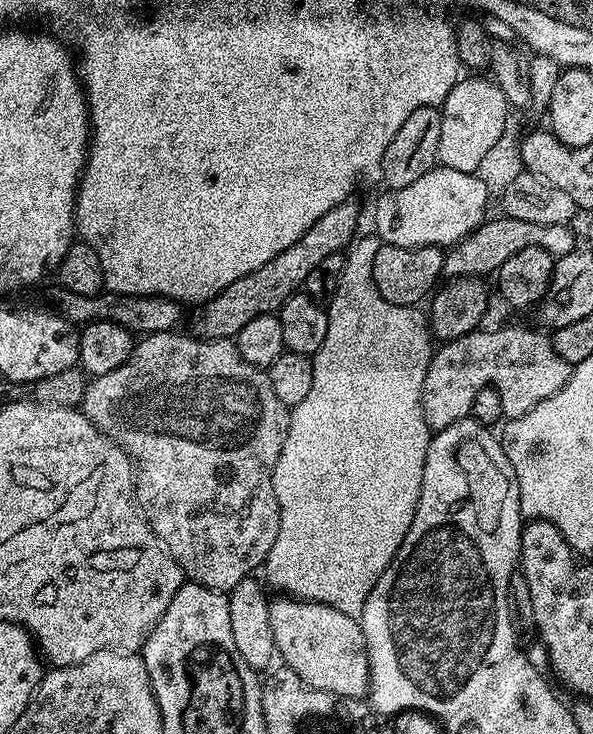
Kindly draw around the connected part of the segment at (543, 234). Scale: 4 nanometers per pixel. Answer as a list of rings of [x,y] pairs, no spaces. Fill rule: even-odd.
[[[485,219],[484,223],[465,240],[461,240],[459,244],[444,252],[443,275],[445,277],[474,276],[488,278],[491,272],[492,275],[499,273],[500,267],[510,258],[514,258],[514,254],[519,250],[524,250],[526,246],[538,246],[550,253],[553,258],[565,256],[575,251],[577,247],[573,229],[569,225],[523,222],[522,219],[499,219]]]

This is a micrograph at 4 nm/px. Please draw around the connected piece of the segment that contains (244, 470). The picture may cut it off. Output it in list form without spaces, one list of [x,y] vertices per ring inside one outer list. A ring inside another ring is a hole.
[[[173,330],[155,332],[143,337],[133,347],[128,361],[118,366],[118,370],[110,370],[110,374],[95,377],[85,387],[82,411],[84,417],[98,431],[109,436],[131,458],[134,465],[134,496],[138,501],[138,507],[144,519],[152,527],[152,533],[160,539],[165,550],[184,571],[185,577],[193,584],[201,584],[215,592],[227,594],[234,586],[238,586],[238,582],[253,575],[259,564],[261,567],[267,561],[270,546],[274,546],[274,538],[278,538],[280,511],[272,485],[272,467],[278,462],[282,442],[286,442],[290,409],[274,395],[274,386],[270,386],[267,371],[263,368],[255,368],[250,362],[246,362],[231,339],[205,340],[195,335],[194,337],[179,336],[180,334],[179,331]]]

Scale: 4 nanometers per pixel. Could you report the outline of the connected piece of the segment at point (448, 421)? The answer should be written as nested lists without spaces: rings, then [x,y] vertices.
[[[496,328],[493,332],[477,330],[457,340],[441,343],[432,353],[432,361],[426,370],[426,382],[422,382],[422,418],[433,433],[446,430],[454,422],[465,419],[472,411],[474,394],[483,388],[496,388],[502,398],[502,410],[508,420],[518,418],[538,402],[550,398],[550,394],[560,392],[566,386],[570,375],[570,365],[554,350],[547,335],[535,332],[532,328]]]

